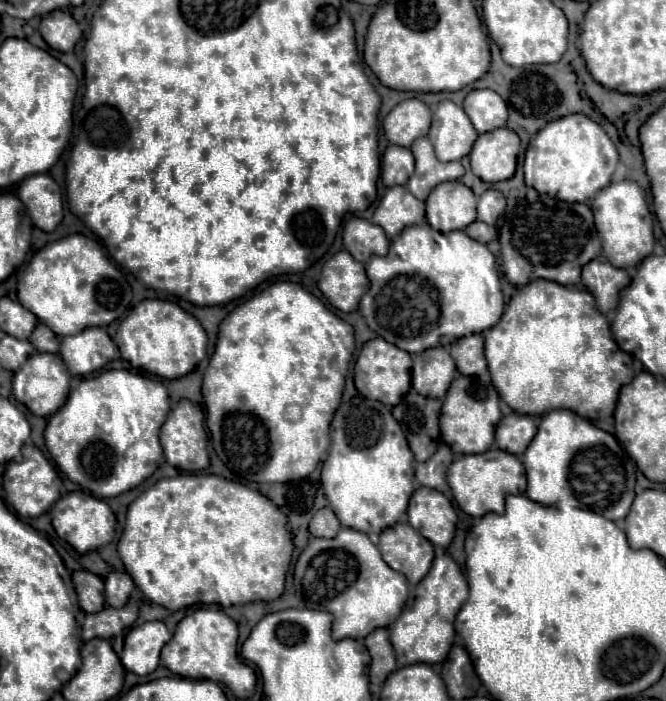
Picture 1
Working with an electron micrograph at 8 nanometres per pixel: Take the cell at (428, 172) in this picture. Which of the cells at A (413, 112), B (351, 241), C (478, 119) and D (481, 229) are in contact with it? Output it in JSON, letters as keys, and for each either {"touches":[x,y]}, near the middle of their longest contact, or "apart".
{"A":{"touches":[417,139]},"B":"apart","C":"apart","D":"apart"}

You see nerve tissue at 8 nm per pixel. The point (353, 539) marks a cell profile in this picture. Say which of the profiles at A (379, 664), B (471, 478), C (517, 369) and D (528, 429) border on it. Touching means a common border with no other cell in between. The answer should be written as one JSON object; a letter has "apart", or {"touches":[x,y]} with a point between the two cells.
{"A":{"touches":[373,631]},"B":"apart","C":"apart","D":"apart"}

